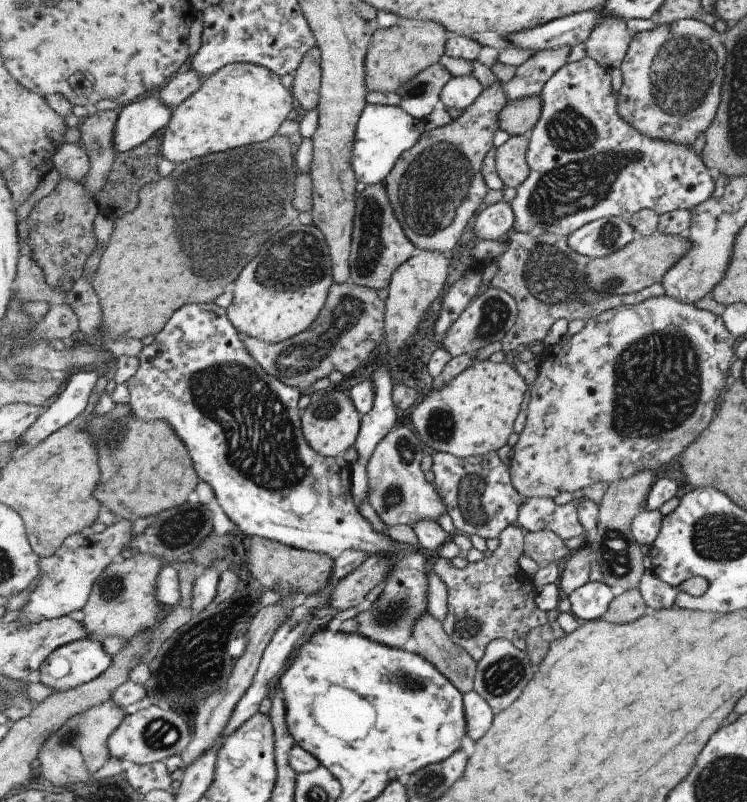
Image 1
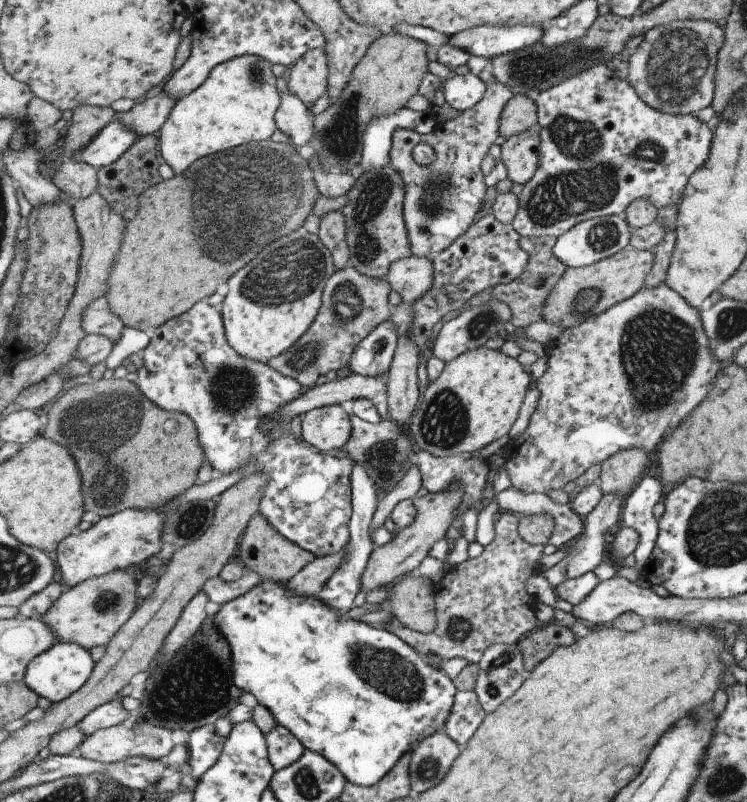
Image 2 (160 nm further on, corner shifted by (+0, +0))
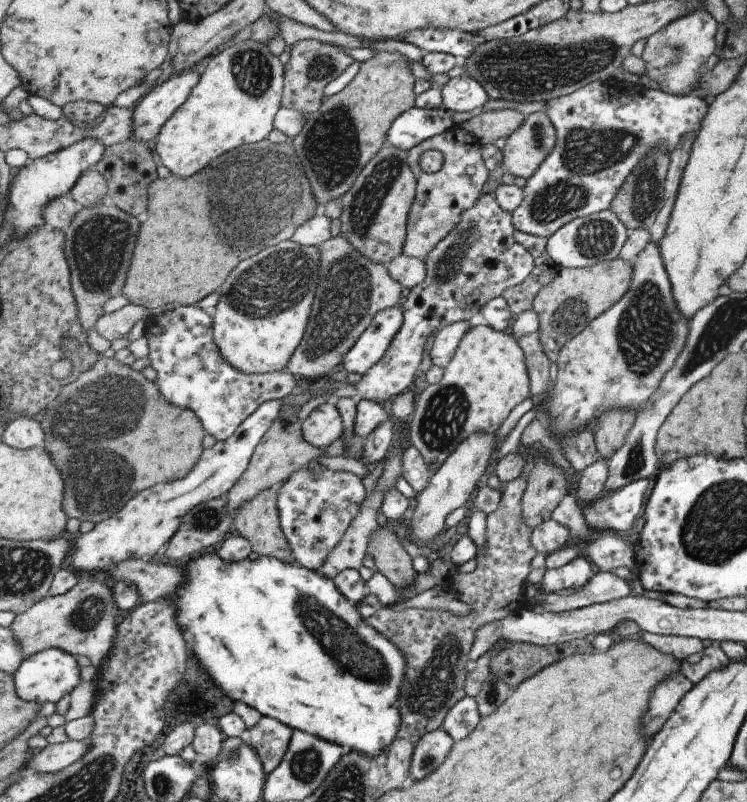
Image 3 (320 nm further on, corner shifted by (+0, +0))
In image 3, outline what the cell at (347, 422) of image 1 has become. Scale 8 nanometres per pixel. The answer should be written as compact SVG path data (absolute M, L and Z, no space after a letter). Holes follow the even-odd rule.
M331 400L311 411L310 415L302 423L303 437L311 446L319 449L327 449L342 440L346 428L343 418Z

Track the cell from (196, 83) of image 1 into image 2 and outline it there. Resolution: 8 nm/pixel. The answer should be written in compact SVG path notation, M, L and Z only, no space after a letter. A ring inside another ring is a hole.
M163 90L139 100L128 111L117 113L115 120L130 127L139 137L157 135L178 100Z

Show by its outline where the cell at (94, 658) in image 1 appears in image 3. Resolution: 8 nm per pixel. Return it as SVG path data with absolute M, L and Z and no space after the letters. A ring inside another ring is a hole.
M61 648L46 649L29 656L14 675L19 696L25 701L56 704L63 696L70 695L81 683L81 666L74 657Z

